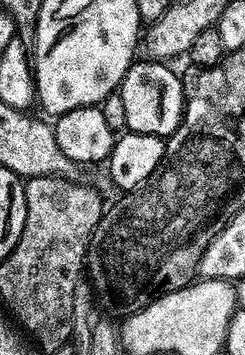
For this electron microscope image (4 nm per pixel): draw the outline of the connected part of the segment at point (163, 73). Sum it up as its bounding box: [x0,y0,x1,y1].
[118,62,184,138]

